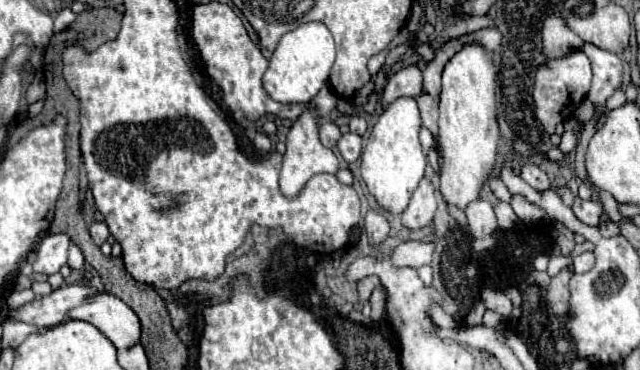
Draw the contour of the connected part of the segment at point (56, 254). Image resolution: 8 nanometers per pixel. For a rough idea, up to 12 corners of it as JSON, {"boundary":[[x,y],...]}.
{"boundary":[[48,233],[38,245],[34,271],[58,273],[66,265],[70,237]]}

